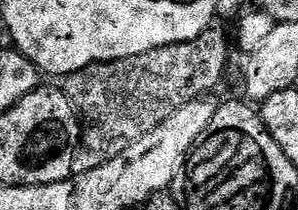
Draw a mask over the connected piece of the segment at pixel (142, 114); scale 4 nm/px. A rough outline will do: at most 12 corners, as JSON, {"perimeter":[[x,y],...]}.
{"perimeter":[[224,32],[64,75],[90,174],[229,62]]}

